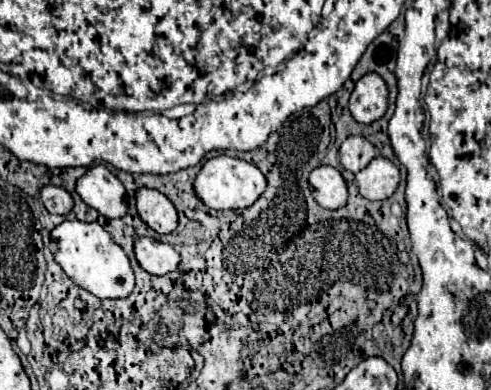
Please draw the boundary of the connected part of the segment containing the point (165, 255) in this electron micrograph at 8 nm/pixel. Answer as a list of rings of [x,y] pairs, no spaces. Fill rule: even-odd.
[[[143,236],[133,244],[133,248],[139,266],[155,276],[165,276],[167,272],[173,272],[181,262],[177,250],[171,244],[159,242],[155,238]]]

